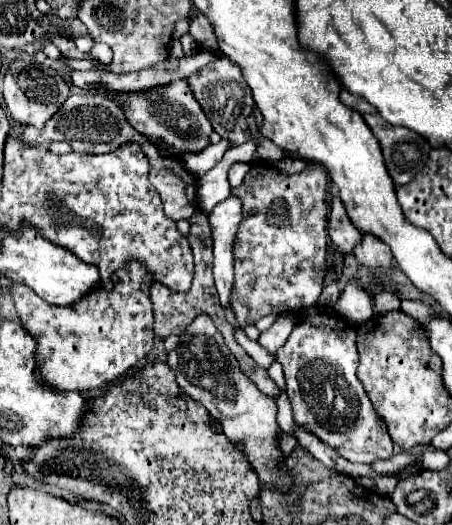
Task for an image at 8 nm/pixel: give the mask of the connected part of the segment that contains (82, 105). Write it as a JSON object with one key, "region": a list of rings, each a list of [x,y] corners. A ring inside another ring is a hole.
{"region":[[[73,93],[61,109],[45,123],[43,129],[35,129],[33,125],[25,125],[25,139],[31,145],[47,145],[51,141],[65,141],[71,145],[75,153],[109,153],[117,149],[121,143],[141,139],[131,125],[127,125],[127,119],[123,113],[119,113],[119,107],[103,97],[103,95],[89,95],[89,93]]]}

